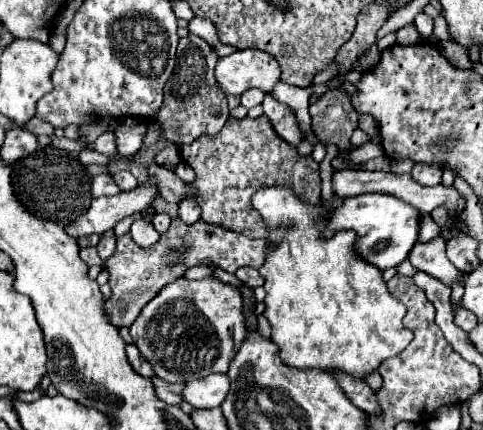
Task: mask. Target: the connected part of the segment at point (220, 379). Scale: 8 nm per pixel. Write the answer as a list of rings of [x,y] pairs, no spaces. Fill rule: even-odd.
[[[208,375],[200,381],[190,381],[184,387],[184,401],[188,401],[196,409],[212,409],[220,407],[230,389],[228,375]]]

